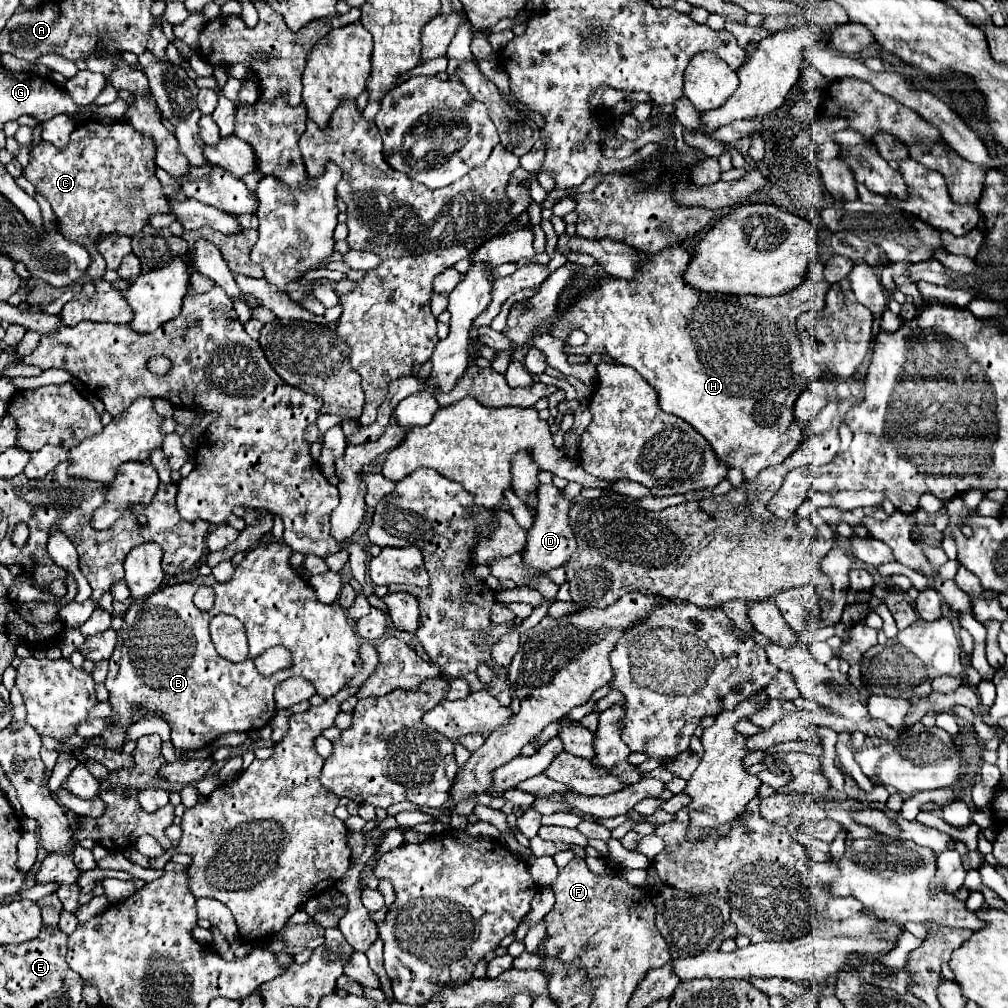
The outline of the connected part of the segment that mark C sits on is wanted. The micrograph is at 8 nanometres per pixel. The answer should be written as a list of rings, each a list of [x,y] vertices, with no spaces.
[[[87,120],[75,126],[65,148],[55,148],[45,140],[39,142],[23,174],[49,200],[57,232],[89,250],[91,264],[85,276],[101,280],[107,266],[97,252],[95,240],[109,234],[135,236],[149,222],[149,216],[169,214],[169,202],[154,168],[155,144],[151,136],[129,128],[125,122],[101,124],[99,120]]]

